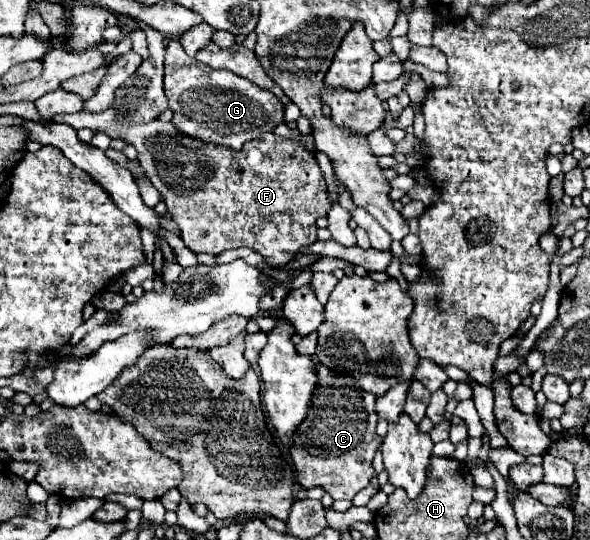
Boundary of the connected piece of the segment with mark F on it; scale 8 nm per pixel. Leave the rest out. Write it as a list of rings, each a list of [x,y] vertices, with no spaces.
[[[106,109],[102,113],[78,111],[74,115],[58,115],[54,121],[66,123],[74,129],[88,127],[94,131],[104,131],[112,139],[122,139],[134,145],[146,177],[160,191],[162,201],[168,205],[168,213],[182,231],[182,241],[194,253],[220,255],[226,249],[250,247],[260,255],[264,255],[270,265],[284,265],[304,245],[316,241],[316,219],[324,217],[330,209],[330,201],[326,195],[326,181],[314,159],[314,153],[312,151],[308,153],[306,147],[298,147],[298,143],[282,139],[274,133],[264,135],[260,139],[252,139],[238,153],[238,151],[226,151],[224,147],[206,147],[196,139],[186,139],[186,135],[176,131],[172,123],[162,123],[162,121],[128,123],[126,117],[114,109]]]

